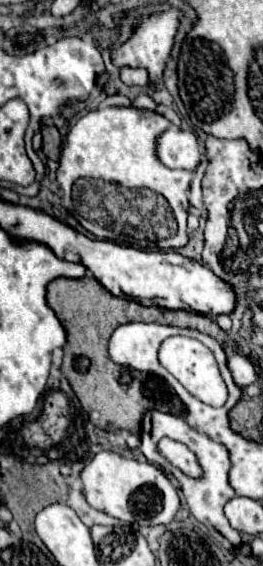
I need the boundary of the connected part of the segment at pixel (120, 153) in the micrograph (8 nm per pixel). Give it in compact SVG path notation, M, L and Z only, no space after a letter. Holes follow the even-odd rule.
M105 107L83 115L65 135L56 172L59 187L63 189L62 205L97 239L111 241L114 233L119 233L113 243L149 247L145 241L149 239L147 235L177 231L173 237L153 239L151 247L179 249L187 245L187 191L191 175L183 169L165 167L155 157L155 141L145 137L145 133L163 133L167 125L169 121L155 111L141 111L137 107ZM80 215L85 215L85 219ZM109 227L117 231L111 231ZM123 231L127 239L125 243L121 235Z

